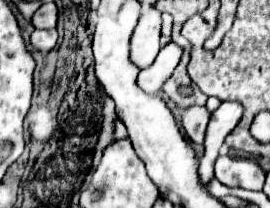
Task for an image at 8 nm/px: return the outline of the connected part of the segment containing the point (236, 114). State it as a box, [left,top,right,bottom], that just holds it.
[199,102,243,186]

